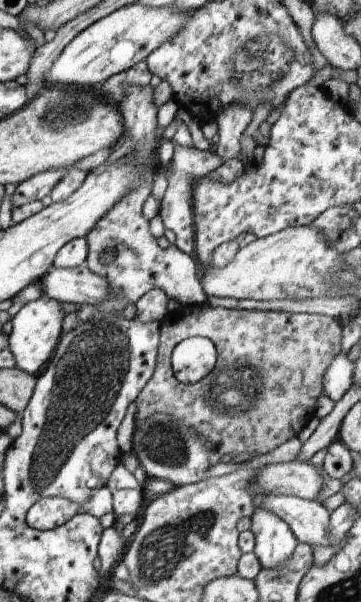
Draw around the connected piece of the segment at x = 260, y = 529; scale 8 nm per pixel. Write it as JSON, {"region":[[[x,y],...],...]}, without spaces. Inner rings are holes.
{"region":[[[257,505],[251,516],[251,531],[255,536],[253,552],[268,570],[284,566],[299,543],[282,518]]]}

